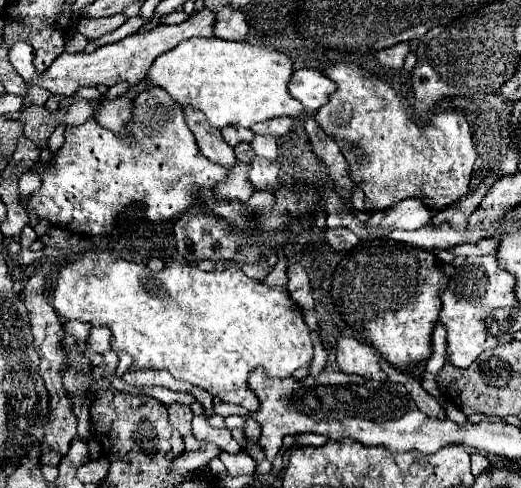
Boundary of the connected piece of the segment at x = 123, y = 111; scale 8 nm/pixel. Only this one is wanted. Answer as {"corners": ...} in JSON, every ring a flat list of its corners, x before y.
{"corners":[[114,97,98,101,98,117,96,121,106,129,114,131,116,135,124,133,126,121,130,119,130,99,128,97]]}

